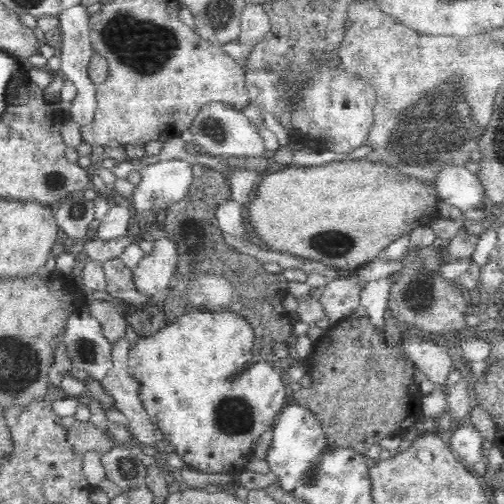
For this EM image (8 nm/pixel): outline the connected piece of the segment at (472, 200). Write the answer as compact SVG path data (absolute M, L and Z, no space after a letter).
M444 164L438 170L435 184L437 185L440 200L459 208L463 213L481 208L486 203L482 183L479 181L476 173L468 169L468 165Z

